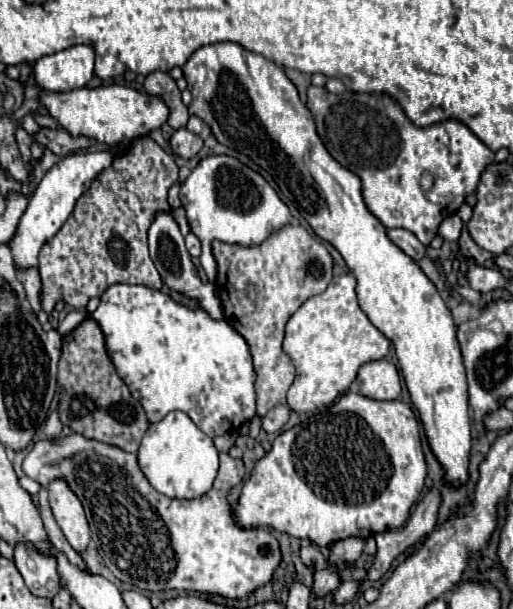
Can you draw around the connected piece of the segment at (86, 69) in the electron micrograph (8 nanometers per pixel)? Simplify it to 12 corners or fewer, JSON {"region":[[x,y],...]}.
{"region":[[72,46],[34,64],[40,88],[66,92],[94,76],[92,46]]}

